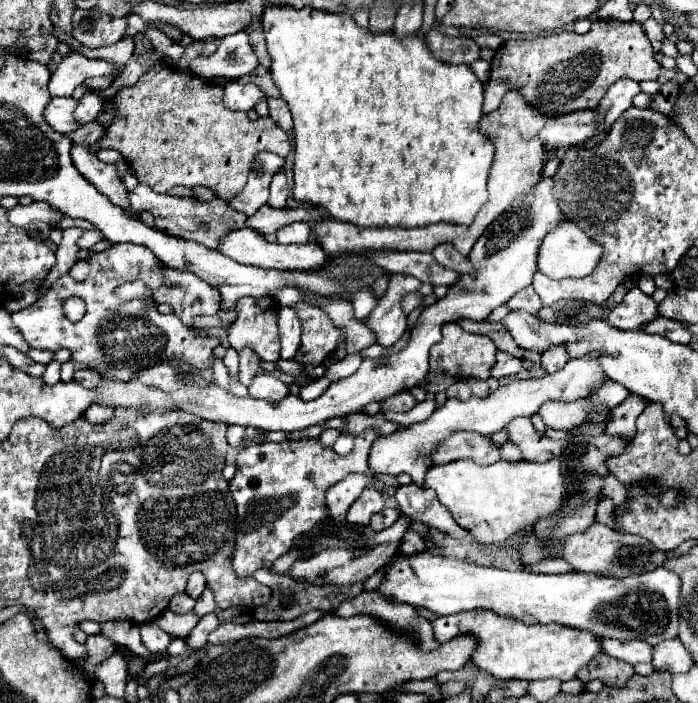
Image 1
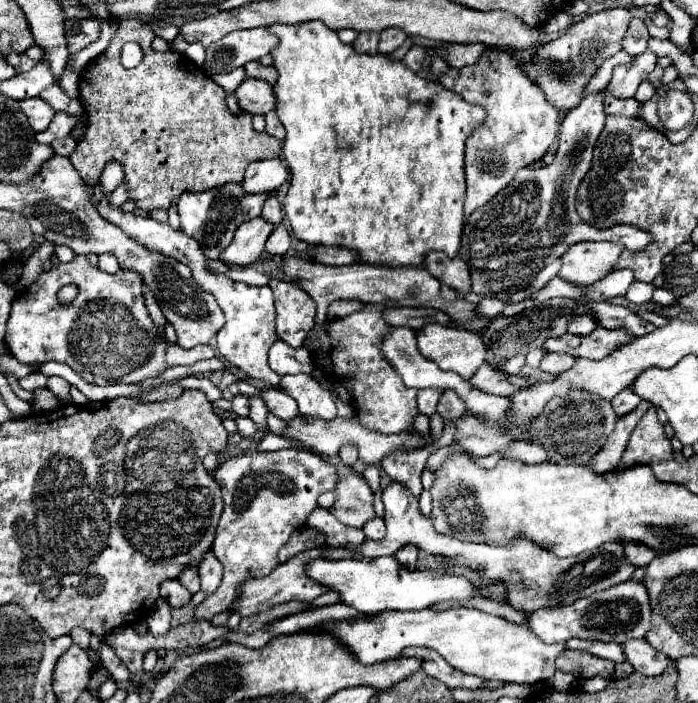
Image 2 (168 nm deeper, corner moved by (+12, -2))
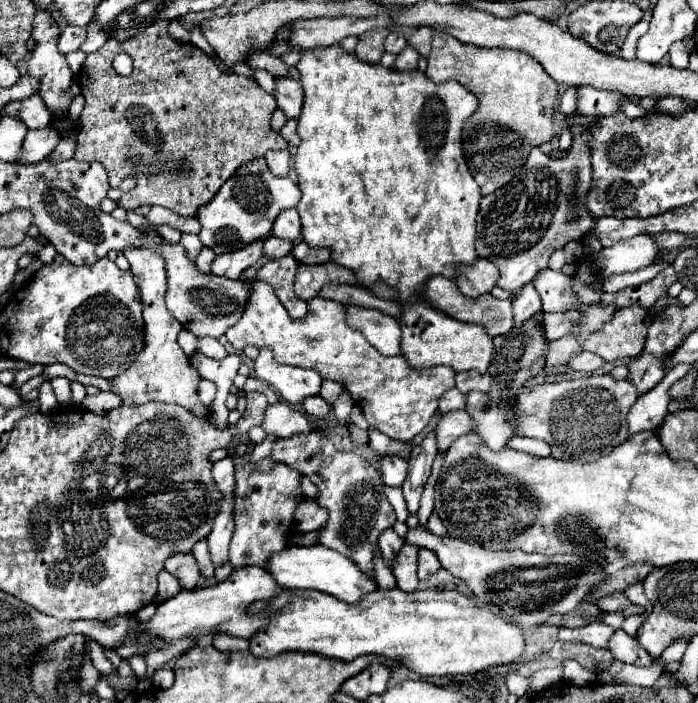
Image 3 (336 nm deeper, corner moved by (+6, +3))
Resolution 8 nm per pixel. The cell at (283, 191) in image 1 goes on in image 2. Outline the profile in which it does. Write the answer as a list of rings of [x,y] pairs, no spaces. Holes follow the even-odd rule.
[[[272,197],[272,199],[266,201],[266,205],[262,209],[262,217],[268,223],[272,223],[272,225],[280,225],[282,223],[282,207],[280,207],[280,203],[278,203],[276,197]]]

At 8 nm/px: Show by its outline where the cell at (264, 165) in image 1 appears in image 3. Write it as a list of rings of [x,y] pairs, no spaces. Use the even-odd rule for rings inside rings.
[[[270,150],[266,156],[266,164],[268,164],[268,170],[278,176],[278,178],[284,178],[288,176],[290,172],[290,152],[284,150],[284,152],[276,152],[276,150]]]

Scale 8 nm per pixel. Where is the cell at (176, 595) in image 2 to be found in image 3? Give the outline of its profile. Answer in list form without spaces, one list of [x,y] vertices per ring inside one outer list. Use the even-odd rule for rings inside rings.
[[[174,554],[166,560],[166,572],[170,572],[184,590],[194,590],[198,580],[200,580],[200,572],[198,572],[198,564],[194,562],[192,554]]]

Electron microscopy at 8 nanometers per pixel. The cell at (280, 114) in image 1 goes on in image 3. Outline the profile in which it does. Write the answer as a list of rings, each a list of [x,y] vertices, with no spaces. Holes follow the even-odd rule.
[[[292,118],[292,120],[286,120],[286,124],[282,126],[280,134],[282,134],[282,138],[290,144],[290,148],[298,148],[300,138],[298,138],[298,132],[296,132],[296,120],[294,120],[294,118]]]

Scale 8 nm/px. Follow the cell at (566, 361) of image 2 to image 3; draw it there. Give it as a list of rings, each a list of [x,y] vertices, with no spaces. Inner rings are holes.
[[[580,352],[580,354],[572,356],[568,364],[570,364],[568,368],[570,368],[570,370],[574,370],[574,372],[596,372],[596,370],[604,364],[604,360],[602,360],[602,358],[598,358],[598,354]]]

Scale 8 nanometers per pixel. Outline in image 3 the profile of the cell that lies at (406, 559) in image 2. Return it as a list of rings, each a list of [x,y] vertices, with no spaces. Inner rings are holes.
[[[420,548],[418,550],[418,578],[420,580],[426,580],[438,568],[440,568],[440,562],[434,556],[434,552],[428,550],[428,548]]]

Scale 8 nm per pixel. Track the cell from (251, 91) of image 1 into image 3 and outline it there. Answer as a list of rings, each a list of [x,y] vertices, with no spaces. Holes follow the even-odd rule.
[[[282,76],[274,78],[274,98],[278,104],[278,110],[282,110],[288,118],[298,118],[302,110],[302,86],[298,80]]]

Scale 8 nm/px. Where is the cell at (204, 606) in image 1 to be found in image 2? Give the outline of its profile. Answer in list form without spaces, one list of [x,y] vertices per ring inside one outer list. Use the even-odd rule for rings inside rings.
[[[208,551],[208,555],[200,561],[200,579],[202,579],[202,591],[212,595],[220,581],[222,581],[222,563],[216,559],[216,555],[212,551]]]

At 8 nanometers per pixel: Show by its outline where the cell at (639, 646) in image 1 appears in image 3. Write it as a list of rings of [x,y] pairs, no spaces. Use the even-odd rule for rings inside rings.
[[[598,622],[582,628],[560,628],[558,638],[560,640],[572,640],[572,642],[584,642],[594,648],[608,648],[608,640],[614,634],[610,626],[598,626]]]

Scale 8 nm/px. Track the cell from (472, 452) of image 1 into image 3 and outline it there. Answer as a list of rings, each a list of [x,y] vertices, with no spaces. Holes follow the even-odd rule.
[[[278,402],[278,404],[266,408],[262,428],[268,434],[274,434],[278,438],[292,438],[296,434],[310,434],[310,432],[318,432],[318,430],[324,432],[326,430],[326,428],[320,428],[316,422],[308,420],[304,414],[292,410],[284,402]]]

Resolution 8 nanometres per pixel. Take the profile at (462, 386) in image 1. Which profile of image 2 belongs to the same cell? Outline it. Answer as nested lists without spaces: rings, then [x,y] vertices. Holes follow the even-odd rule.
[[[450,389],[438,401],[438,413],[442,419],[458,419],[464,415],[464,411],[466,411],[464,401]]]

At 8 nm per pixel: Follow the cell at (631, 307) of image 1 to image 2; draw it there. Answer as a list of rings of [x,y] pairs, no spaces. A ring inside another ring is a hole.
[[[582,315],[582,317],[576,317],[576,319],[570,321],[568,331],[576,333],[576,335],[588,335],[588,333],[592,333],[596,329],[596,325],[598,323],[594,319],[590,319],[590,315]]]

